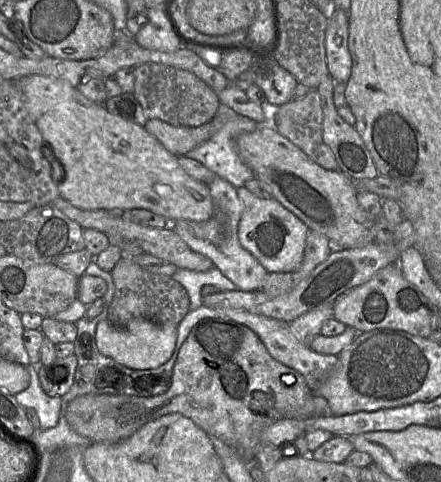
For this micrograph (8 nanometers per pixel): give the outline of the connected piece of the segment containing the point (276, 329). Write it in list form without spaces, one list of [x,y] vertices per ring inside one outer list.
[[[224,308],[217,310],[226,318],[236,320],[253,330],[275,360],[295,369],[304,376],[311,391],[315,391],[318,388],[338,361],[338,355],[320,354],[311,350],[308,345],[301,343],[293,334],[290,322],[250,313],[243,309]]]

